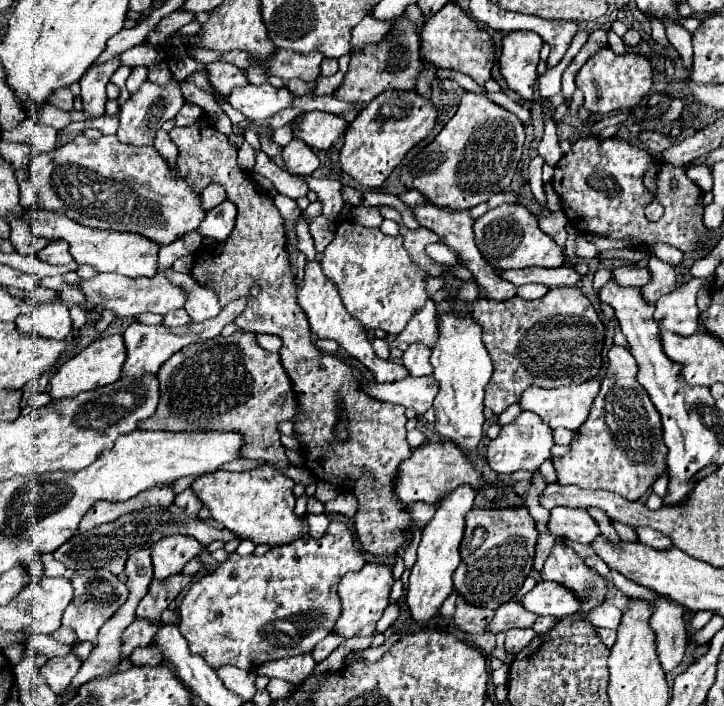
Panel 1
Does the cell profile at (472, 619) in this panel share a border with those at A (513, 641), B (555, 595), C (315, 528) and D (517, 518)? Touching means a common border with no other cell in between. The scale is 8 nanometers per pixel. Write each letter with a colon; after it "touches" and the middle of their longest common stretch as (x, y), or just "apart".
A: apart
B: apart
C: apart
D: touches (475, 604)

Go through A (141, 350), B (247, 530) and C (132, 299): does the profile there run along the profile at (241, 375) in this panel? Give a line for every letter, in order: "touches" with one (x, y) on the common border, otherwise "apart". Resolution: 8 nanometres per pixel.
A: touches (186, 346)
B: touches (281, 472)
C: apart

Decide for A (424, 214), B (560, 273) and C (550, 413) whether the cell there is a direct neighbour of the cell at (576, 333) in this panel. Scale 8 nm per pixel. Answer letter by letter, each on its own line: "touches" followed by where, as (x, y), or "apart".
A: touches (501, 300)
B: touches (564, 286)
C: touches (554, 388)

